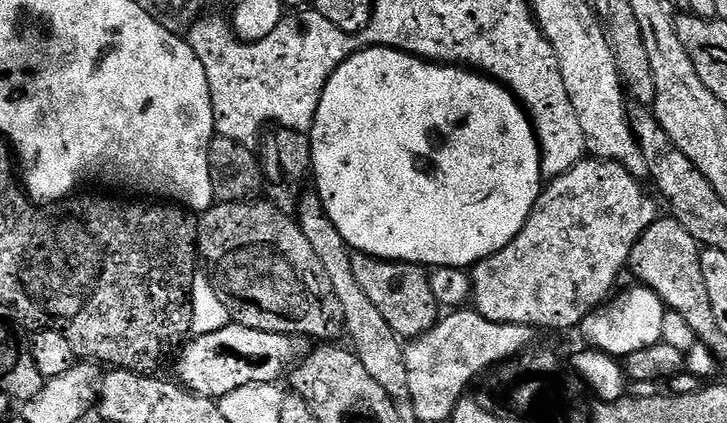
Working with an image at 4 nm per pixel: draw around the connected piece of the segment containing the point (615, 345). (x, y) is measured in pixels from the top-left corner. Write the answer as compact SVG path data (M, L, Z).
M637 284L633 288L617 293L603 306L589 314L581 324L580 334L583 334L588 340L586 342L597 351L623 358L635 350L662 342L661 328L665 311L664 303L654 294L652 288Z

